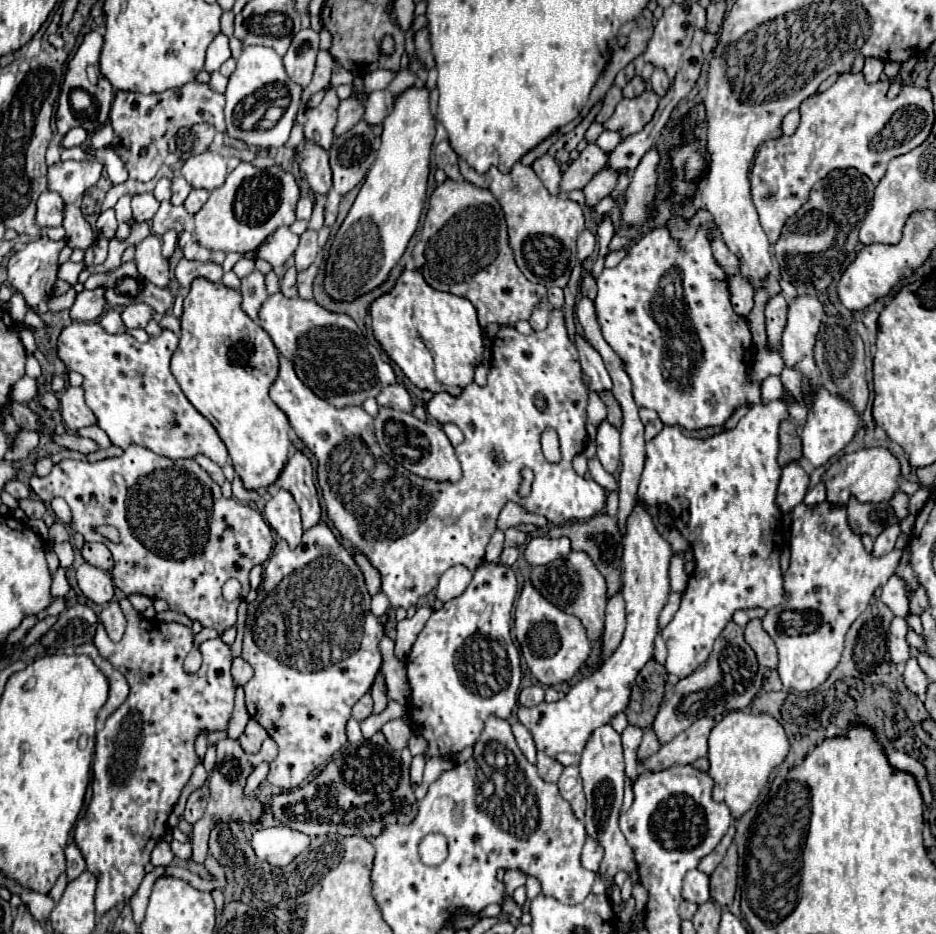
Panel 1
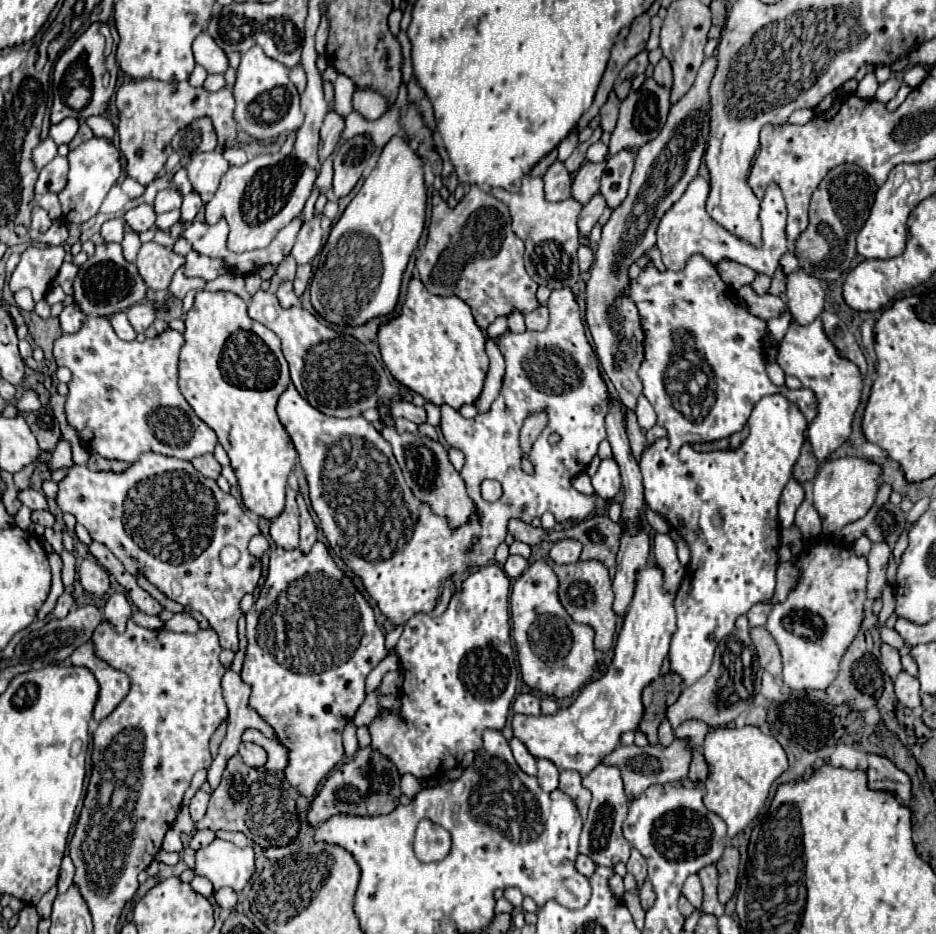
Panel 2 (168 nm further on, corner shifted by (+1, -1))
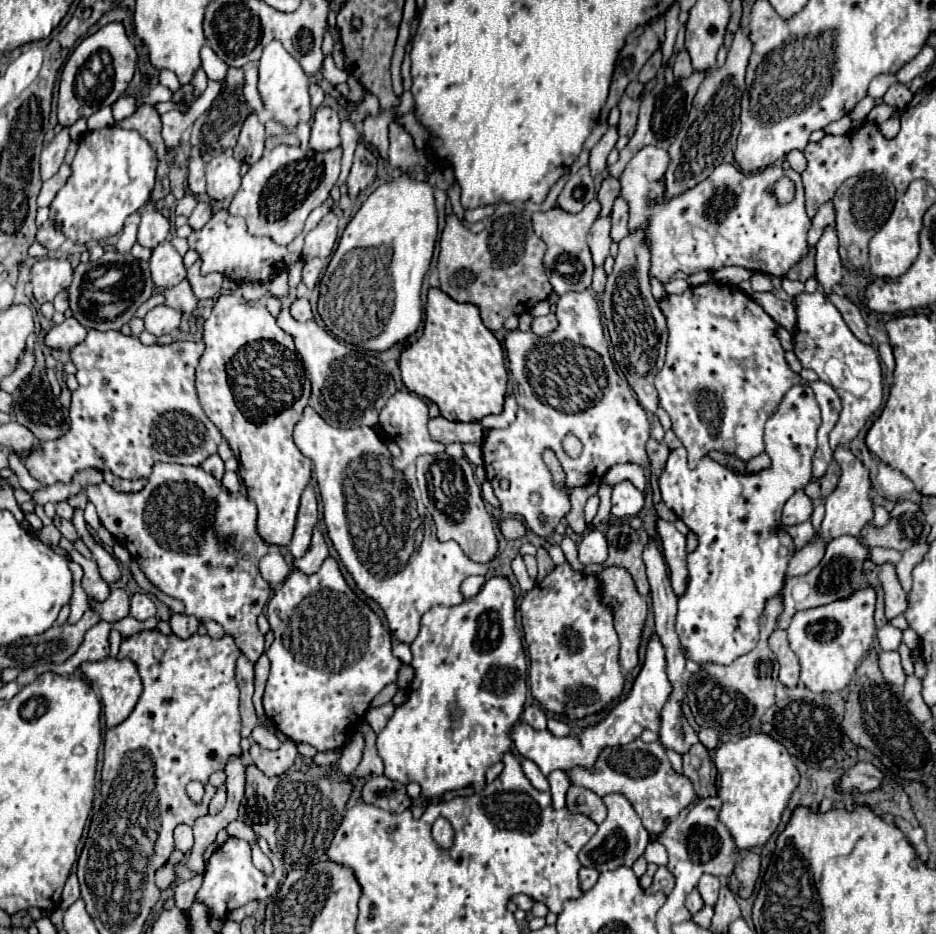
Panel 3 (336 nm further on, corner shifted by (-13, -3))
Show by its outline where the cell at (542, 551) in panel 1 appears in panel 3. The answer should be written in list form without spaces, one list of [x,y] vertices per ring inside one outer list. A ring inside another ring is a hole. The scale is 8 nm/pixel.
[[[591,528],[583,536],[577,550],[579,550],[579,562],[585,566],[587,564],[599,564],[599,562],[607,560],[607,540],[597,528]]]

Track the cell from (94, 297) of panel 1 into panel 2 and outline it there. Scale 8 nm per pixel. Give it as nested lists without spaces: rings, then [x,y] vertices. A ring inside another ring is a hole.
[[[69,304],[63,308],[63,312],[59,314],[59,324],[61,324],[61,330],[65,334],[75,334],[79,332],[81,324],[85,322],[85,314],[75,306],[75,304]]]

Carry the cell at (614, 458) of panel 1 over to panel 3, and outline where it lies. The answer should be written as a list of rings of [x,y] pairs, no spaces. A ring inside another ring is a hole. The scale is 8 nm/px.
[[[629,480],[613,486],[613,508],[611,514],[617,518],[633,518],[643,508],[643,492],[637,490]]]

